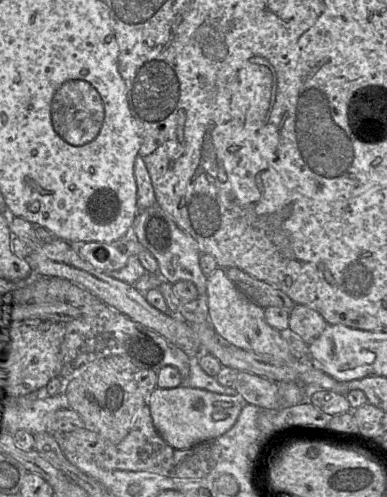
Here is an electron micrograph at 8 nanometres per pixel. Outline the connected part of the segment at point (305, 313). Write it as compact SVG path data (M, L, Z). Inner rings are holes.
M295 305L290 310L289 330L310 344L317 339L329 324L315 310L302 305Z

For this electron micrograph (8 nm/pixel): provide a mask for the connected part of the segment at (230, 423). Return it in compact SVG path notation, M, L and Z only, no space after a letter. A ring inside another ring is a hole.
M188 385L156 388L147 396L154 427L165 442L175 449L187 449L222 436L234 426L246 405L239 395L222 395Z

